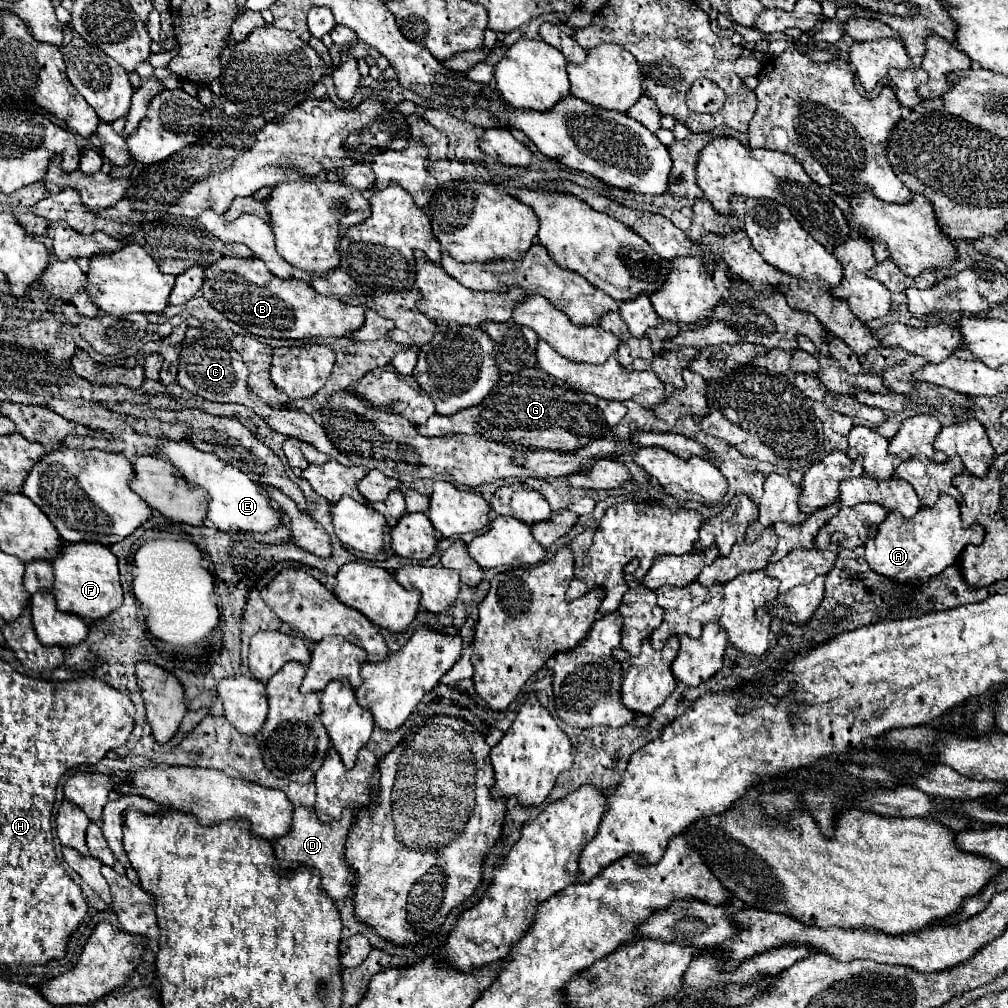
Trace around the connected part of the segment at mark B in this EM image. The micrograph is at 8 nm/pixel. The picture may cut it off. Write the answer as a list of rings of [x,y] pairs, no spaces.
[[[222,258],[206,274],[202,296],[228,320],[240,324],[254,336],[282,340],[344,338],[364,324],[364,306],[346,304],[338,296],[320,296],[310,284],[296,278],[280,280],[256,258]]]

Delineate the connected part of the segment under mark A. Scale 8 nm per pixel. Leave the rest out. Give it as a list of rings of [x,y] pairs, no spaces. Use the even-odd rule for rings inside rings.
[[[940,496],[938,504],[932,508],[922,508],[914,518],[904,518],[898,512],[890,512],[880,524],[876,538],[866,540],[866,562],[870,570],[886,576],[892,582],[904,586],[916,586],[918,582],[928,582],[932,576],[940,574],[944,568],[958,562],[962,550],[968,544],[980,544],[984,530],[980,526],[962,528],[960,506],[950,496]]]

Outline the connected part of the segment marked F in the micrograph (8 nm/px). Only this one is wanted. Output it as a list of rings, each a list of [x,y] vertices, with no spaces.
[[[66,544],[58,558],[52,560],[54,566],[54,598],[60,612],[76,614],[86,620],[106,618],[122,606],[122,586],[118,580],[118,558],[110,548],[102,544]]]

